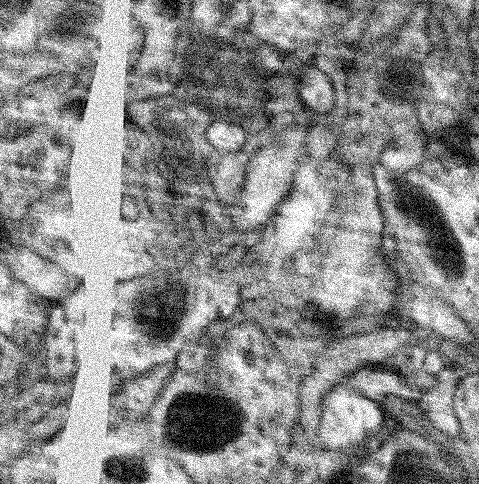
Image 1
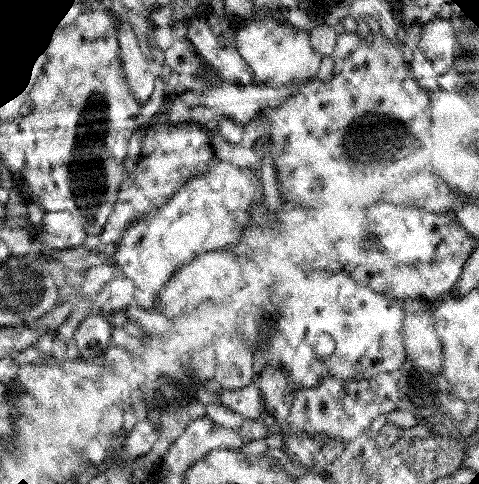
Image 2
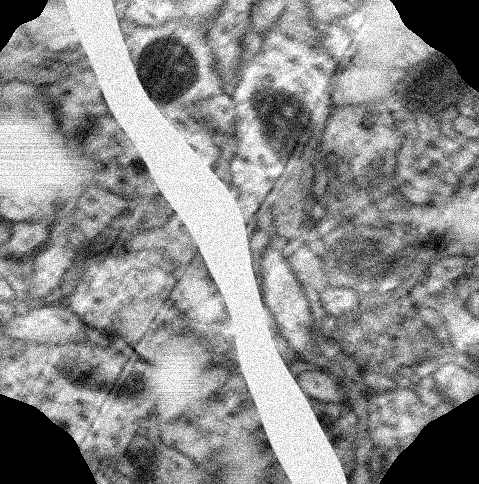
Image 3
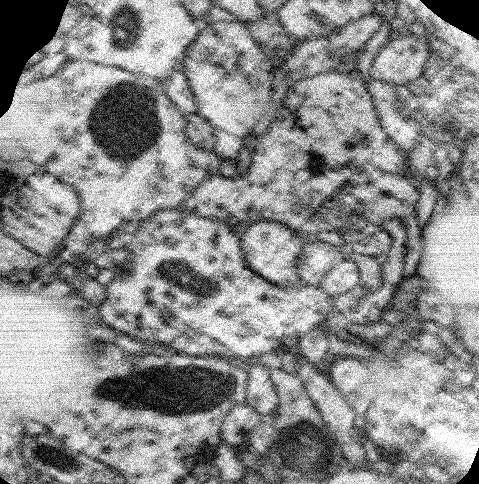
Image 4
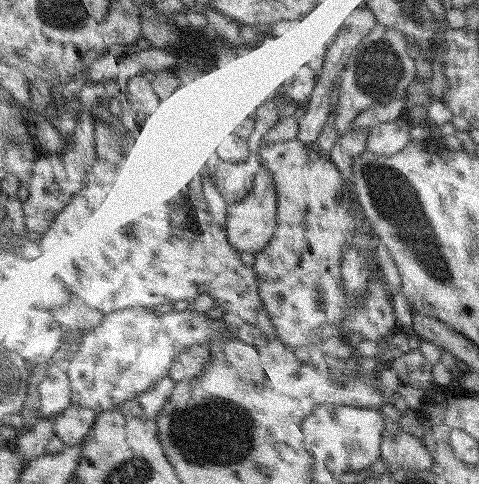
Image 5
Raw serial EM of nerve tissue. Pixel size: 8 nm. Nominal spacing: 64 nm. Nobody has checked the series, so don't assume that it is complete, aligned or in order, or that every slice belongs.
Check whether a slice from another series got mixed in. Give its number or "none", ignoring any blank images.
none

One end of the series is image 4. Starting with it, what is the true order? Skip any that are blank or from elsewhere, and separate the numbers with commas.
4, 5, 2, 1, 3

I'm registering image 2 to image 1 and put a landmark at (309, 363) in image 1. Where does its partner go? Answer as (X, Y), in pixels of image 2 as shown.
(259, 114)

